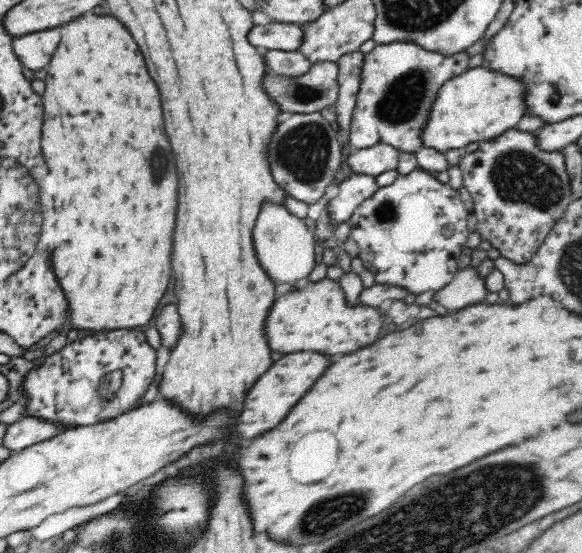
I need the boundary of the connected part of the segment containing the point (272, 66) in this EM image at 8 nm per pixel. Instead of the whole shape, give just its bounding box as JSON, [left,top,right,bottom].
[262,49,311,77]

